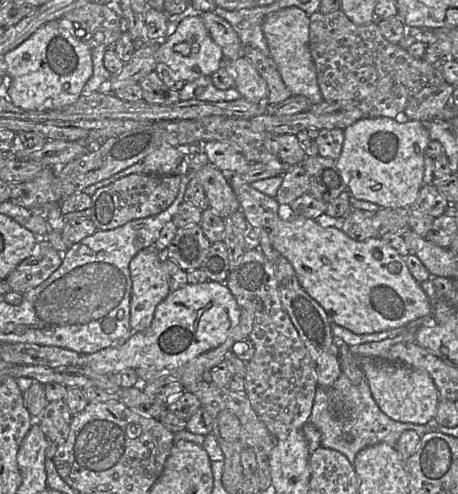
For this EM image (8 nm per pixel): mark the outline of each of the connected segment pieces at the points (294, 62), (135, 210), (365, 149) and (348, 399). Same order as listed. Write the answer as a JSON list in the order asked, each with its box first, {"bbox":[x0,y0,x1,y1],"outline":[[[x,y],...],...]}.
[{"bbox":[263,7,324,104],"outline":[[[289,7],[269,15],[263,25],[270,54],[274,59],[282,79],[294,96],[304,96],[313,104],[324,101],[317,81],[317,71],[309,45],[310,17],[300,8]]]},{"bbox":[90,173,181,231],"outline":[[[145,173],[131,174],[114,183],[98,189],[92,195],[90,219],[97,230],[107,231],[121,227],[128,222],[147,218],[165,211],[177,197],[181,177],[150,176]]]},{"bbox":[336,117,429,208],"outline":[[[388,117],[362,118],[344,129],[344,143],[336,166],[346,183],[349,196],[379,205],[381,208],[411,206],[417,199],[423,183],[424,154],[429,144],[428,130],[419,120],[398,122]]]},{"bbox":[309,373,413,464],"outline":[[[341,373],[332,386],[328,388],[317,387],[309,422],[320,431],[321,446],[342,453],[352,464],[357,453],[363,448],[378,443],[387,443],[395,446],[403,432],[409,429],[413,430],[412,423],[395,421],[381,411],[372,396],[366,378],[359,384],[353,384],[344,373]]]}]

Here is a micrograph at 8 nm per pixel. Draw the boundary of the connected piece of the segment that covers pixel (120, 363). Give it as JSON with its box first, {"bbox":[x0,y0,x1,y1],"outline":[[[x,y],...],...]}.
{"bbox":[77,281,241,374],"outline":[[[206,281],[171,291],[157,306],[148,329],[134,332],[122,345],[81,355],[77,366],[87,366],[100,374],[124,369],[148,368],[170,371],[225,341],[240,321],[241,307],[225,283]]]}

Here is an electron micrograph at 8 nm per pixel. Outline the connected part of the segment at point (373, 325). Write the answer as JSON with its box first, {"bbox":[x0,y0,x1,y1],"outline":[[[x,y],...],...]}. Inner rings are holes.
{"bbox":[273,215,431,334],"outline":[[[293,215],[289,220],[281,220],[280,217],[278,218],[278,232],[273,240],[273,246],[291,263],[301,286],[325,310],[329,323],[333,321],[337,325],[346,328],[355,334],[371,334],[403,327],[416,319],[431,314],[430,300],[421,288],[421,284],[411,275],[405,258],[403,258],[394,248],[383,242],[379,237],[369,238],[364,241],[355,241],[337,227],[322,227],[315,219],[306,218],[301,215]],[[375,251],[381,252],[382,257],[380,260],[374,256]]]}

